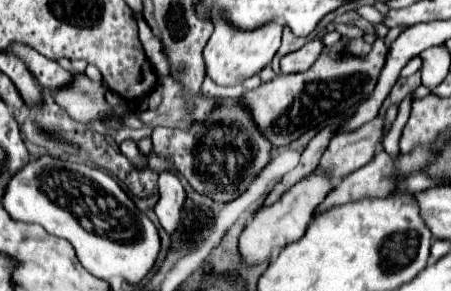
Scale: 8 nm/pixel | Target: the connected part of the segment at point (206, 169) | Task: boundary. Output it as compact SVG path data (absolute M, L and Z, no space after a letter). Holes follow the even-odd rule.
M215 98L215 110L209 118L193 122L189 130L153 128L153 152L159 158L169 160L195 192L205 194L215 202L229 202L241 196L271 160L271 142L263 132L251 136L249 132L253 132L253 128L247 130L247 122L251 120L247 118L241 100ZM249 138L257 138L257 142L251 142Z

